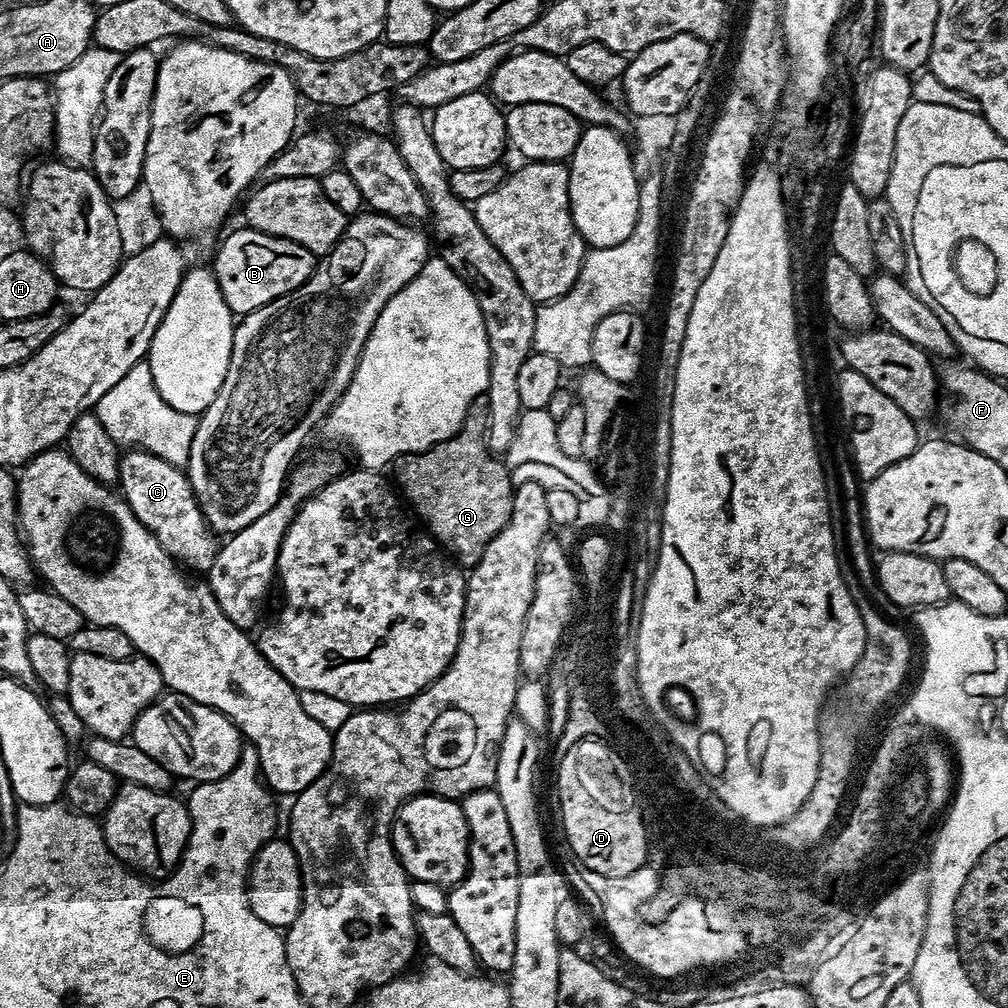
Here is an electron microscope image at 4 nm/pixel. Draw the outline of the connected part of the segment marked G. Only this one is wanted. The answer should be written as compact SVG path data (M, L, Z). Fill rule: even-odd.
M481 398L468 407L464 425L456 435L427 448L425 452L405 456L394 464L394 484L402 493L407 507L420 515L419 523L445 553L468 570L482 558L486 546L504 529L506 522L510 522L512 513L514 487L511 474L489 452L487 431L488 402Z

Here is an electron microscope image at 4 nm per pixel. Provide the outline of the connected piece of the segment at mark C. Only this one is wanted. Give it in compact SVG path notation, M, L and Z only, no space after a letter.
M128 450L120 458L118 491L130 510L134 510L134 518L158 538L158 546L162 546L177 564L196 574L206 574L210 566L214 566L218 536L206 522L194 498L185 469L175 468L166 462L166 458L158 458L149 452Z

